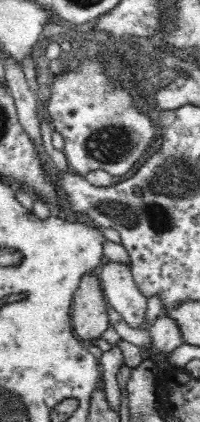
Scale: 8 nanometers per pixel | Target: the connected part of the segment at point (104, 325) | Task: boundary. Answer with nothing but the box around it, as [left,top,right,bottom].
[70,275,109,341]

